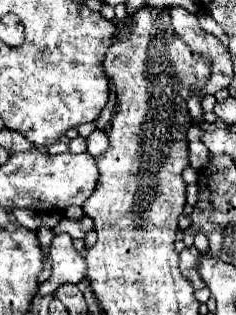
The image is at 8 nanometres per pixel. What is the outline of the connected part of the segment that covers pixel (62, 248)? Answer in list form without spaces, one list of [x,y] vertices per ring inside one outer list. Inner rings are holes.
[[[57,234],[53,238],[49,254],[51,254],[51,260],[53,260],[53,274],[41,286],[39,292],[43,292],[43,294],[55,292],[59,284],[65,284],[65,282],[73,282],[75,284],[75,282],[79,282],[85,276],[85,272],[87,272],[85,260],[75,250],[73,238],[69,234]]]

